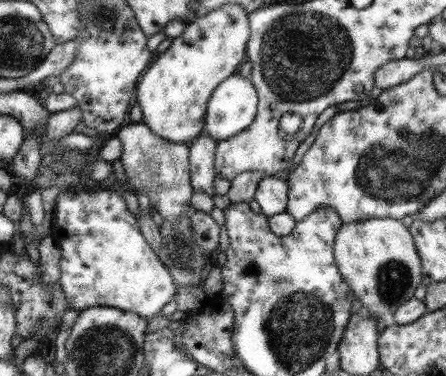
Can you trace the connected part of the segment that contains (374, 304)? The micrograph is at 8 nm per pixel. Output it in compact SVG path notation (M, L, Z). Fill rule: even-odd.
M368 219L342 224L333 247L334 259L351 292L358 296L371 317L396 312L414 298L414 290L424 283L424 268L413 235L396 219Z

